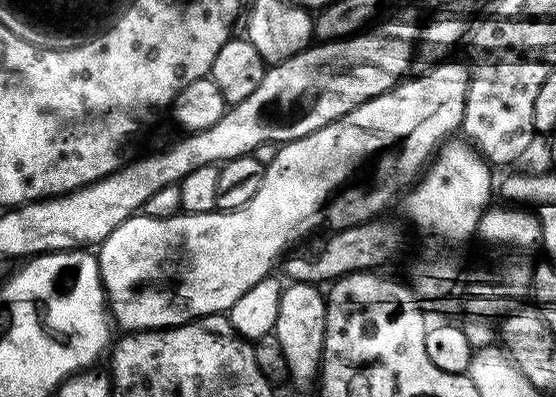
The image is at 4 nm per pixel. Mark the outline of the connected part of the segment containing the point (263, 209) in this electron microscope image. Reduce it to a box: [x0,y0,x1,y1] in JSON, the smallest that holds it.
[98,62,470,333]

